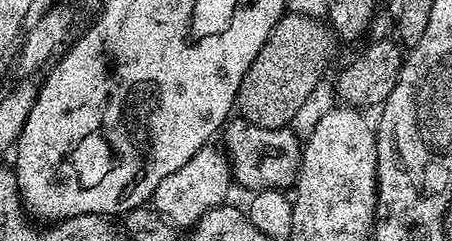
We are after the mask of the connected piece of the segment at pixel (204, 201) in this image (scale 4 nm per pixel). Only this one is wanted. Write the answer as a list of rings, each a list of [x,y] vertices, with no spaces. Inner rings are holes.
[[[212,147],[200,148],[184,166],[178,166],[174,174],[166,174],[166,178],[158,182],[154,207],[173,225],[195,225],[200,217],[208,213],[209,208],[216,208],[229,199],[228,191],[234,188],[234,168],[230,163],[229,153],[223,147]]]

